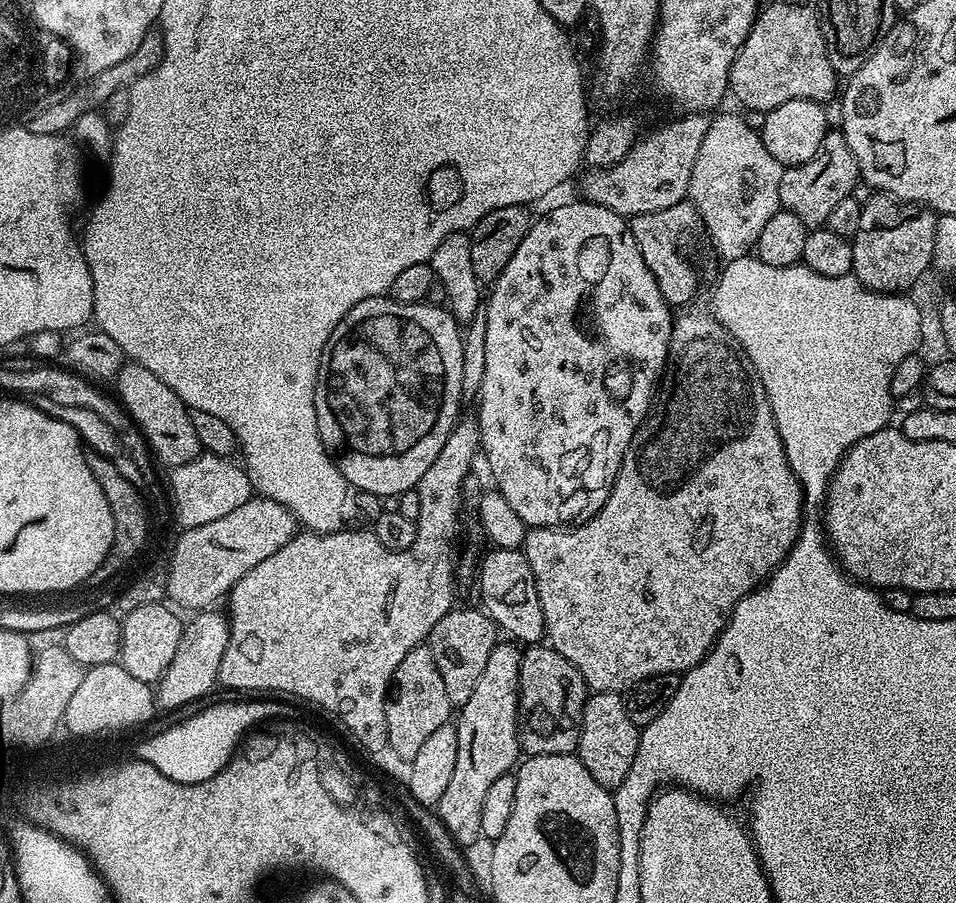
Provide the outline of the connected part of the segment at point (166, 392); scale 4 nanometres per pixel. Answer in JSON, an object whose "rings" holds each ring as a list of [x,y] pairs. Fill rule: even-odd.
{"rings":[[[124,363],[116,375],[114,387],[119,403],[142,433],[155,459],[165,464],[165,469],[177,468],[201,455],[202,445],[194,430],[194,422],[190,422],[190,409],[182,402],[182,398],[178,398],[178,394],[174,394],[174,390],[170,390],[170,386],[166,386],[166,382],[154,378],[146,366]]]}

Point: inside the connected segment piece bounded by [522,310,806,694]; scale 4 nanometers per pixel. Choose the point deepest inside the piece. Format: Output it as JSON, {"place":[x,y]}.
{"place":[704,507]}

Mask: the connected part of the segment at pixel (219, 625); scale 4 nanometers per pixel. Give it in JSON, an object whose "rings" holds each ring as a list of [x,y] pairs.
{"rings":[[[200,610],[189,624],[185,623],[180,630],[178,650],[172,652],[170,666],[164,668],[164,675],[159,677],[154,688],[156,703],[161,709],[178,710],[194,698],[209,695],[217,687],[222,666],[222,654],[230,642],[229,617],[223,611]]]}

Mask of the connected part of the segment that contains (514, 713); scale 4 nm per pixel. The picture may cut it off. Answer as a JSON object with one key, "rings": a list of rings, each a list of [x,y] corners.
{"rings":[[[497,642],[493,653],[487,659],[478,682],[474,685],[474,692],[469,701],[458,708],[458,715],[454,723],[458,730],[458,758],[454,765],[454,775],[451,776],[446,791],[434,808],[439,813],[447,830],[455,838],[460,846],[472,844],[481,839],[480,827],[482,826],[482,798],[486,798],[486,790],[496,779],[502,778],[502,774],[512,772],[521,759],[520,751],[520,653],[521,649],[515,643]]]}

